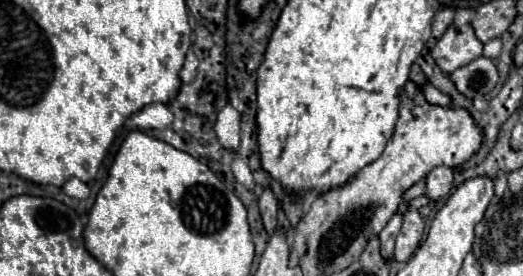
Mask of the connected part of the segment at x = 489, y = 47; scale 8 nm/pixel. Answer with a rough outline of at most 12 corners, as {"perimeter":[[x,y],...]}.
{"perimeter":[[501,39],[485,43],[483,55],[497,59],[503,49]]}

